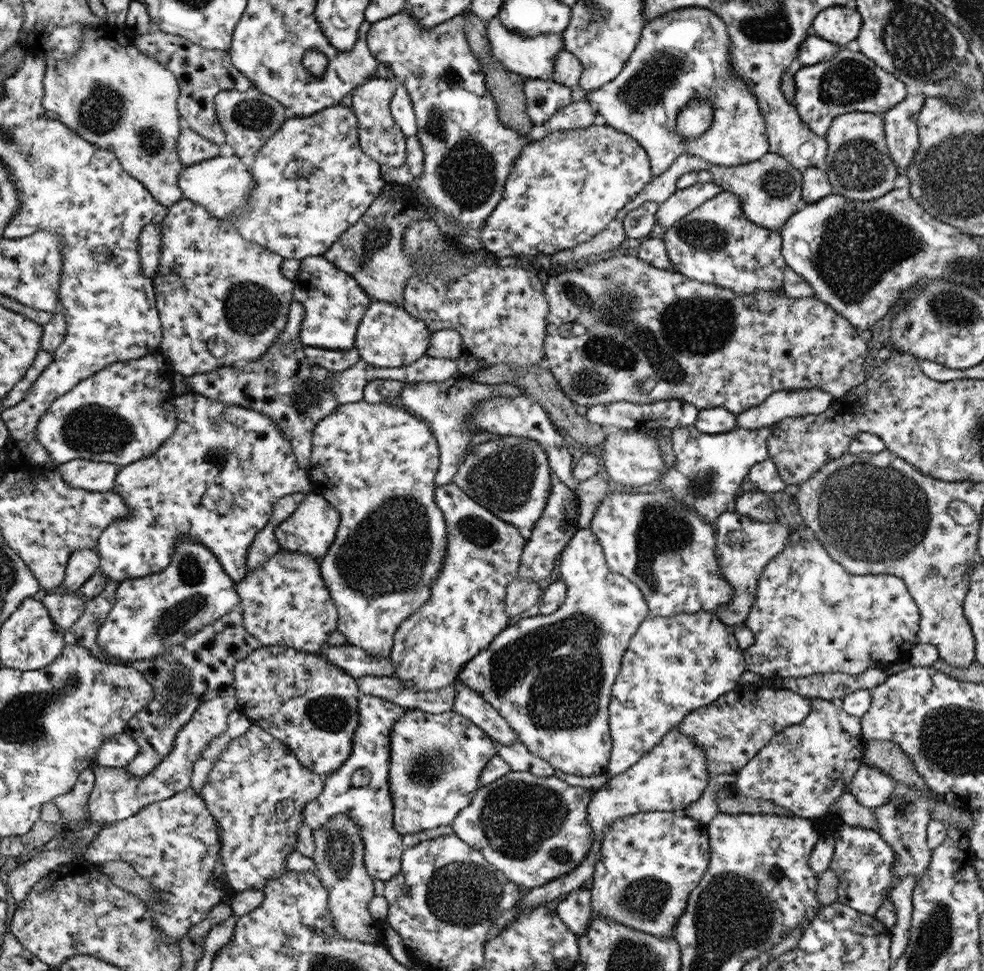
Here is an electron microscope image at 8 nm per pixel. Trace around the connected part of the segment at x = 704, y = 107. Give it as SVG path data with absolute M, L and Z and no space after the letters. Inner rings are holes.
M704 98L691 100L690 103L681 110L676 118L675 134L684 143L689 142L689 138L697 138L713 122L713 108L710 102Z

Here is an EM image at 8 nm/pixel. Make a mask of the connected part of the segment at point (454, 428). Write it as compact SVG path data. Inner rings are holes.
M454 375L441 382L403 383L398 398L404 407L414 415L429 422L431 432L439 448L438 470L434 476L439 486L453 482L454 474L470 451L474 428L466 421L474 412L473 407L490 396L517 396L522 390L514 384L501 383L496 385L477 384L467 378Z

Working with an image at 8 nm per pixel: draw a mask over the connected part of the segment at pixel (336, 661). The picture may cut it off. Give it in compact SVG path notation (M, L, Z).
M325 644L318 655L325 657L327 661L343 669L354 679L361 676L392 677L394 671L392 660L388 657L369 656L365 650L354 645L345 644L329 647Z

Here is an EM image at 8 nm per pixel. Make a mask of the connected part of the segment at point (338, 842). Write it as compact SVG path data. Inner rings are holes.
M335 815L325 826L312 830L314 840L314 853L311 860L315 863L318 880L327 892L326 906L327 912L332 918L334 929L340 937L347 940L356 940L362 943L382 944L380 930L373 926L374 918L367 910L367 903L373 898L372 877L365 867L365 845L362 843L362 835L358 825L352 820L346 819L345 815Z

